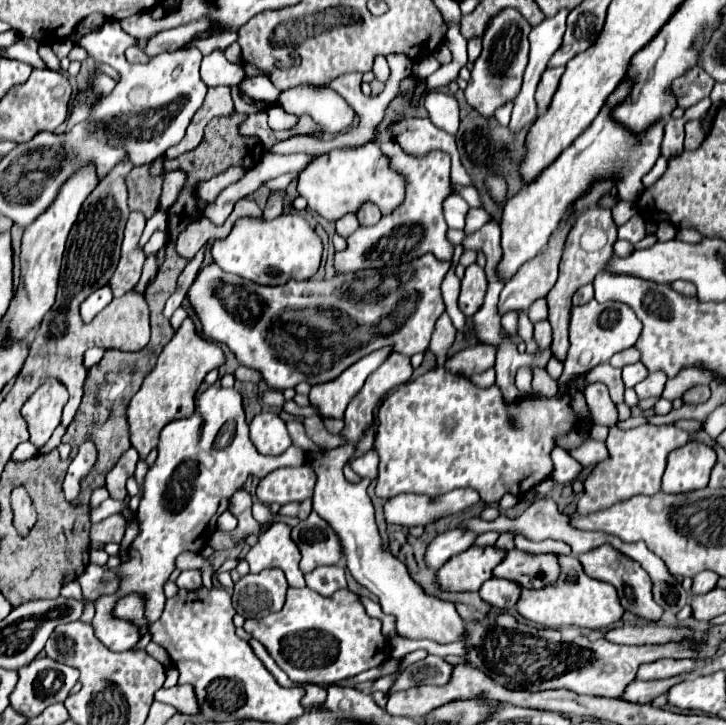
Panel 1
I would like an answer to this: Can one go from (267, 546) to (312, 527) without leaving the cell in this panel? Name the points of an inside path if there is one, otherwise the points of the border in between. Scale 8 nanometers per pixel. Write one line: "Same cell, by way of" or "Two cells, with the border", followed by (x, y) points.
Two cells, with the border (292, 528), (291, 536), (293, 542), (300, 550), (302, 556), (300, 569), (304, 574)

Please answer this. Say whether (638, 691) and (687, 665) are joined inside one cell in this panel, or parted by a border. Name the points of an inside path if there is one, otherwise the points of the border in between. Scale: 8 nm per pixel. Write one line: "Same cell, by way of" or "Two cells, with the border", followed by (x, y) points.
Two cells, with the border (636, 681), (653, 681), (662, 679), (673, 679), (674, 677), (682, 677)

